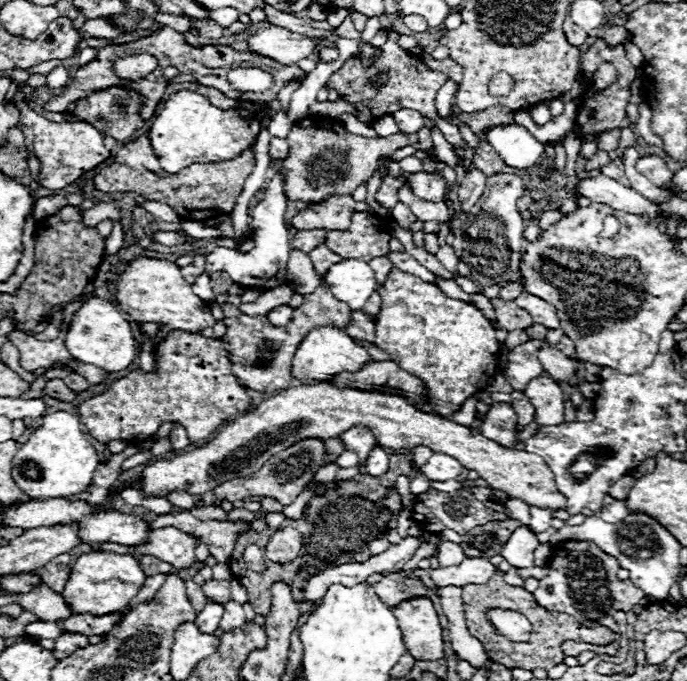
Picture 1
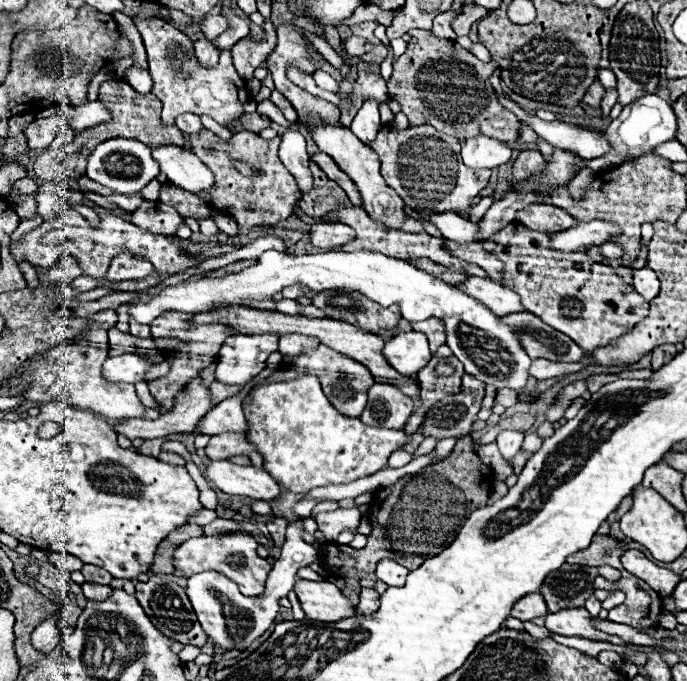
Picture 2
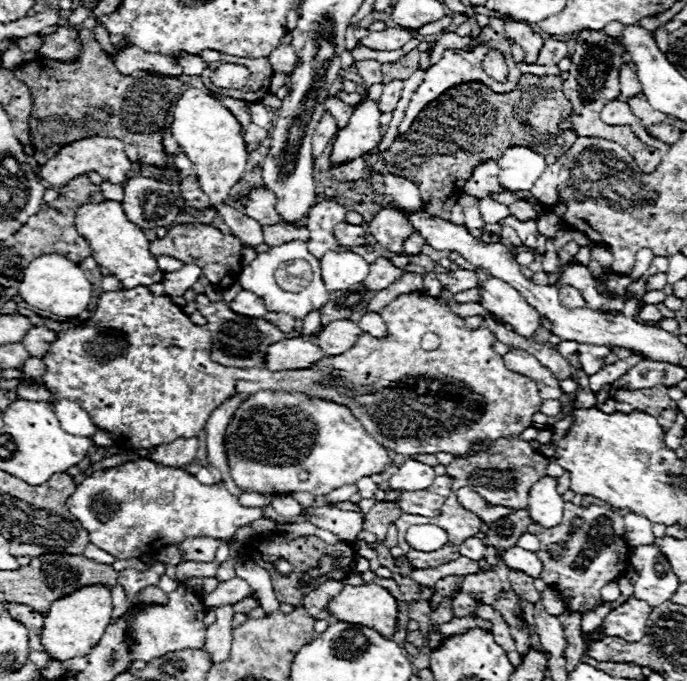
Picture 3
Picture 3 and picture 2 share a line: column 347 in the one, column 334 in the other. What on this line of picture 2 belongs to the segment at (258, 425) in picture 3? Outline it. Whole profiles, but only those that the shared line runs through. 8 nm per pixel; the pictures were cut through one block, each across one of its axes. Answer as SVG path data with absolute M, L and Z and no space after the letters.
M302 376L288 382L258 384L242 400L242 410L248 422L246 440L256 446L258 452L264 456L264 470L268 470L268 474L276 478L276 482L284 490L294 494L304 494L312 488L330 484L348 484L358 478L370 476L386 468L390 454L410 442L404 430L366 426L360 422L360 418L348 418L336 412L336 408L332 408L332 404L324 396L316 376Z

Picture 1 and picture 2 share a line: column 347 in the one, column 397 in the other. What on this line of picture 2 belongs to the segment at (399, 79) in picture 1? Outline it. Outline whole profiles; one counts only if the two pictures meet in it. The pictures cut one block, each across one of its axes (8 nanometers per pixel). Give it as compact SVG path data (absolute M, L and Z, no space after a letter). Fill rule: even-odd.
M410 30L410 36L416 36L418 42L408 44L406 52L396 60L394 72L388 80L388 94L400 102L410 126L430 124L438 132L458 140L478 134L504 142L514 142L518 138L518 118L498 102L488 80L498 68L496 62L480 62L456 42L436 38L428 30ZM436 62L440 62L440 66L430 66Z

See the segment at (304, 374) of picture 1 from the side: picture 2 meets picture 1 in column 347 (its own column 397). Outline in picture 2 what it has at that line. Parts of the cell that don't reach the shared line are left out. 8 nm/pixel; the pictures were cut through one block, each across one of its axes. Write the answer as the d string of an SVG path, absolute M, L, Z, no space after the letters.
M414 330L396 334L390 340L386 340L382 348L382 356L386 356L386 362L394 370L406 376L416 374L432 358L428 348L428 338Z

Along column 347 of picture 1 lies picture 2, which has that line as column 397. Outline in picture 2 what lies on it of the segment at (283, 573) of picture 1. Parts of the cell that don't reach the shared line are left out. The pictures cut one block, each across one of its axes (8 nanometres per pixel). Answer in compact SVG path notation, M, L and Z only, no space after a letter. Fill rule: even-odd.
M468 434L460 438L450 452L450 456L438 464L430 464L416 474L408 474L400 478L396 484L380 488L374 492L370 502L370 522L372 534L368 536L368 544L364 550L352 550L350 546L336 546L328 542L322 552L322 562L326 560L332 574L346 580L346 590L360 592L358 578L364 574L372 574L376 564L384 558L392 558L398 564L404 564L408 570L420 566L426 558L436 556L442 552L452 540L454 534L460 532L468 514L476 508L486 506L490 494L490 474L480 474L482 462L474 450L474 438ZM454 472L458 474L452 474ZM476 472L476 474L474 474ZM440 478L448 480L450 484L440 484ZM434 516L434 518L432 518Z

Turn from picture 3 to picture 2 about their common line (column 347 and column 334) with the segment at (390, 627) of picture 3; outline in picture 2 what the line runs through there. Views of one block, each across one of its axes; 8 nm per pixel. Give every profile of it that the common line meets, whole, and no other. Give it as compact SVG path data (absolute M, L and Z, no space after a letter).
M298 580L294 584L294 592L308 620L326 622L354 616L354 606L350 604L350 600L330 582Z

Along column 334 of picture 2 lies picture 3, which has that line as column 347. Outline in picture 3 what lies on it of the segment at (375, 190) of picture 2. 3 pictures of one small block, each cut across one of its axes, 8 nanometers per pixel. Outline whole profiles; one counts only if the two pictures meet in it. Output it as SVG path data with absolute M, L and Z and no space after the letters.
M366 100L358 110L354 110L346 128L336 132L330 152L330 164L338 166L374 150L382 140L382 130L378 120L380 120L380 110L378 104L374 104L372 100Z

